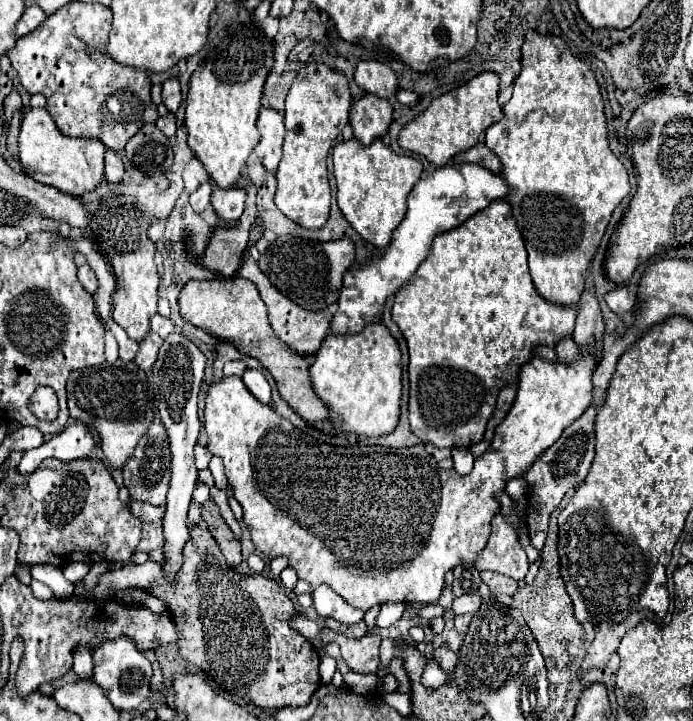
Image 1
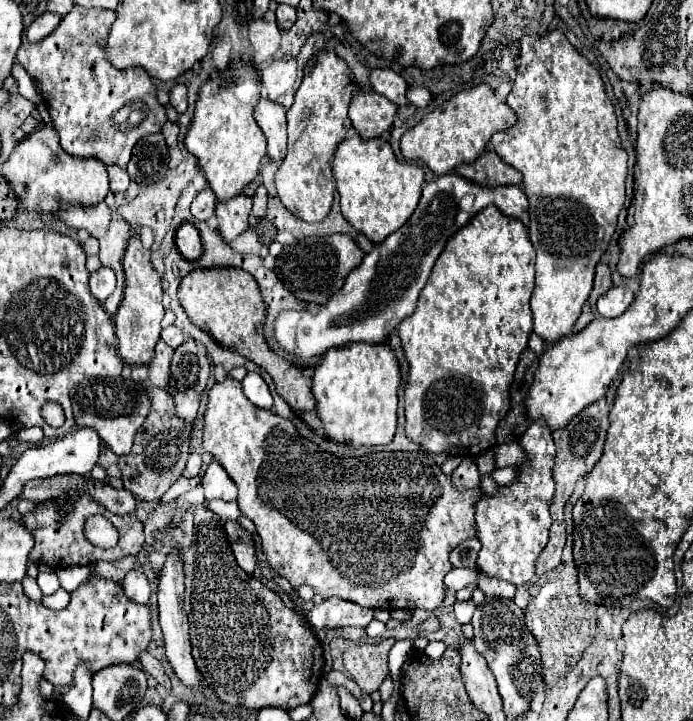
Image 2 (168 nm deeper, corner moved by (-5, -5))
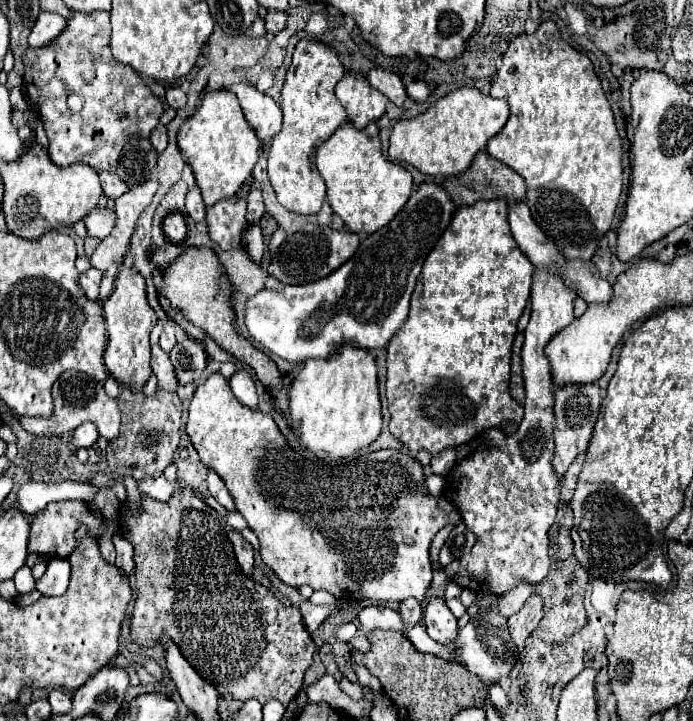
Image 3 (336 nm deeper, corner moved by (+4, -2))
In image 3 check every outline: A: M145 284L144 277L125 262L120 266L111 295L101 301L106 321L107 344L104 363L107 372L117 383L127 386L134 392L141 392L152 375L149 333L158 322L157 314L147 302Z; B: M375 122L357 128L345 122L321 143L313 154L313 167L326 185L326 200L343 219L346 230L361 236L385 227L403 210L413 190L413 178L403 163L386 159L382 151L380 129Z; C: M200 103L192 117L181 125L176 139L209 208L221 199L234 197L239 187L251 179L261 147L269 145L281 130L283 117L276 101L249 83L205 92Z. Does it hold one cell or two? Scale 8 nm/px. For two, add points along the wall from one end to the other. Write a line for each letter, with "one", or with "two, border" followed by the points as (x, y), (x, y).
A: one
B: one
C: two, border (227, 90), (236, 97), (246, 122), (263, 144)

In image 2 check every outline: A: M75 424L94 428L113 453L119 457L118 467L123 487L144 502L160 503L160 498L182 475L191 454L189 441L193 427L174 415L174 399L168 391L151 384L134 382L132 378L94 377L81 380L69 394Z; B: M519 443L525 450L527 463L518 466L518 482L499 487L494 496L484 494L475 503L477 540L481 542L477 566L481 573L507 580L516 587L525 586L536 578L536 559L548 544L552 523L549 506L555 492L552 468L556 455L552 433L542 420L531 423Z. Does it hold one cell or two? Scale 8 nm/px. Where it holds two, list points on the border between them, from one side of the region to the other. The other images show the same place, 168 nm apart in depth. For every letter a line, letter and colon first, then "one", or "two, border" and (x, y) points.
A: two, border (147, 384), (149, 412), (134, 435), (130, 451), (119, 457)
B: one

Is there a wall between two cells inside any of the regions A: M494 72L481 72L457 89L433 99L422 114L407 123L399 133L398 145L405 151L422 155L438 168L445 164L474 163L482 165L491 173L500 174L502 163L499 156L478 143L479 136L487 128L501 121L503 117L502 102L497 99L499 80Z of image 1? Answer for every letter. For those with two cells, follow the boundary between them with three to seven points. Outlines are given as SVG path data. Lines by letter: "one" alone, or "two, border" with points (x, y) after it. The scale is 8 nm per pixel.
A: two, border (479, 143), (464, 151), (461, 150), (452, 158), (453, 160)

